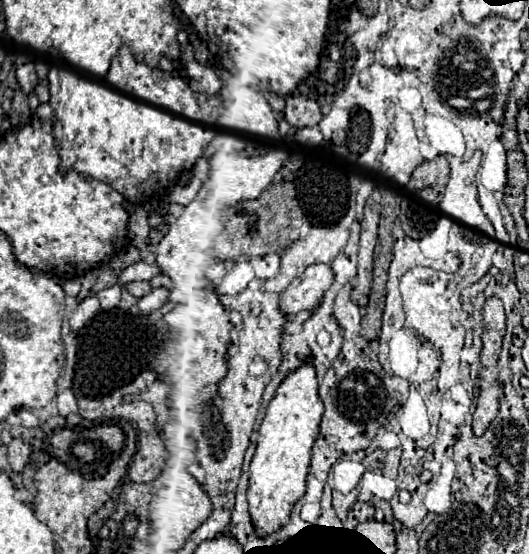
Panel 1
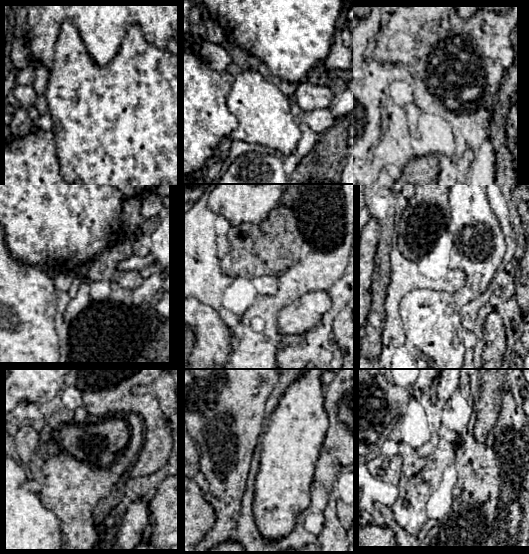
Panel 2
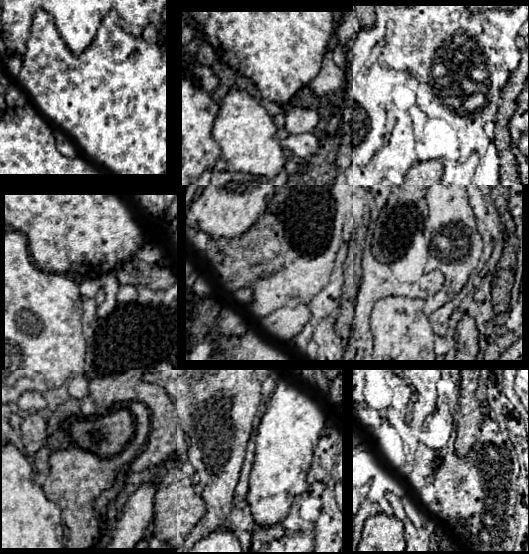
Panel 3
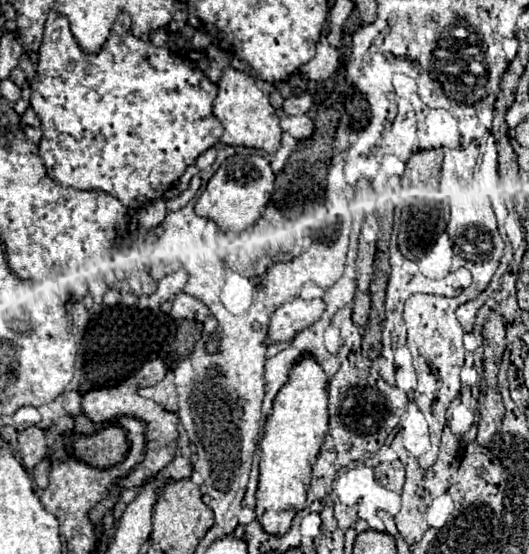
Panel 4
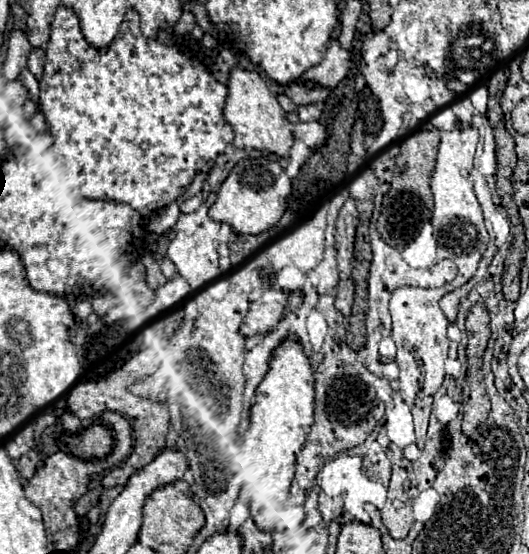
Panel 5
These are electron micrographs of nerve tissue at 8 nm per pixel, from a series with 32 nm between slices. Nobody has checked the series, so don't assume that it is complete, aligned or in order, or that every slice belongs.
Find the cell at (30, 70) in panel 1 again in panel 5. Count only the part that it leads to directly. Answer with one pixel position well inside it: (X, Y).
(15, 91)

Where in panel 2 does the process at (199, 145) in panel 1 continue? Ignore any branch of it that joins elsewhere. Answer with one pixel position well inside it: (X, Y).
(146, 125)

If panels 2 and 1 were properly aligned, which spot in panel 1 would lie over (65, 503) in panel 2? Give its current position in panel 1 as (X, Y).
(58, 514)

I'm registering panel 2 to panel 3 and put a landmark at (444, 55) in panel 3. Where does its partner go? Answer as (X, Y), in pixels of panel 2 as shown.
(439, 50)

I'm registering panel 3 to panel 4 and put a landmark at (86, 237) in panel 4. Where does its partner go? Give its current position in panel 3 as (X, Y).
(116, 228)

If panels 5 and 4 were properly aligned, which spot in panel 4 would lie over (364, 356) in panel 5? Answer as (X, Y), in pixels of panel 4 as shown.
(379, 364)

